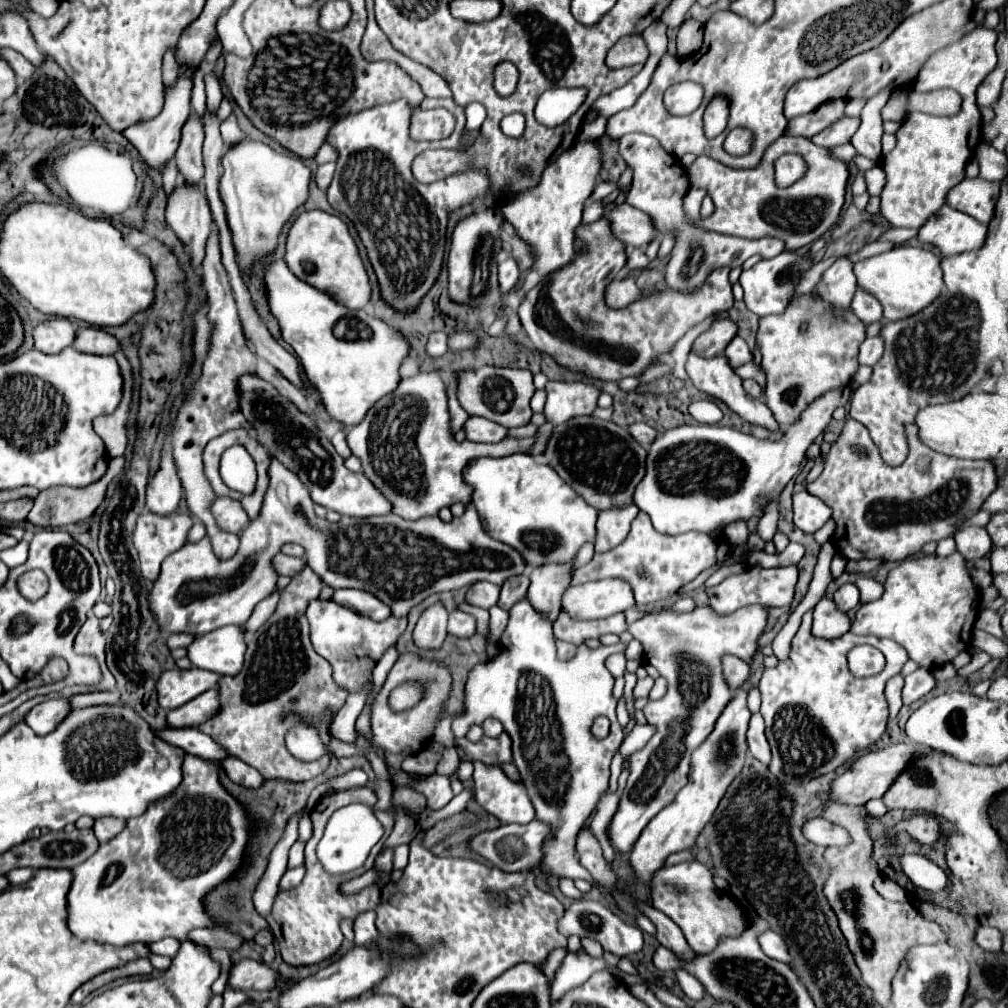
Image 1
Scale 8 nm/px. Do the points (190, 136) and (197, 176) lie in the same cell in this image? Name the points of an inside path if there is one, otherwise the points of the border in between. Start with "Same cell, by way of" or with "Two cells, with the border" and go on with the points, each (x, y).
Same cell, by way of (190, 169)

